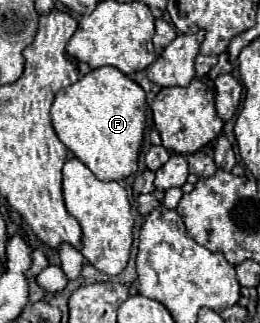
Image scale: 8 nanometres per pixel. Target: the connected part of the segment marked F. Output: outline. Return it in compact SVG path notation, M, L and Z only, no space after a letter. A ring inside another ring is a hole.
M100 67L56 93L52 126L58 139L100 179L118 181L136 173L146 127L144 89L116 67Z

